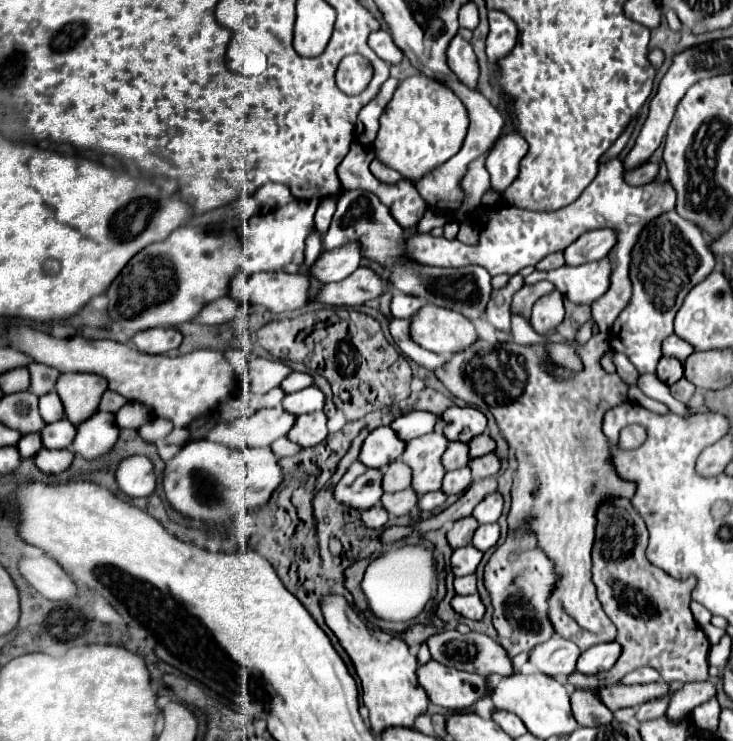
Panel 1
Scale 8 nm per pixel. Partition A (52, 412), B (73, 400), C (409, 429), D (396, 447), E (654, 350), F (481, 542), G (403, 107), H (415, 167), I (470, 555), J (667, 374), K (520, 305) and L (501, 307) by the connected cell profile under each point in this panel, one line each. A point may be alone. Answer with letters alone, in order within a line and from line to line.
A
B
C
D
E
F
G H
I
J
K
L

